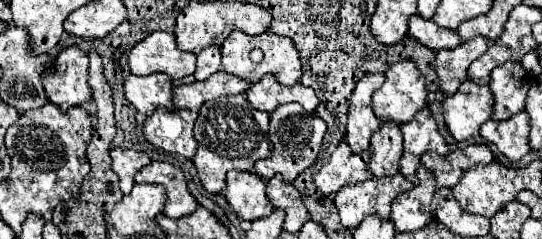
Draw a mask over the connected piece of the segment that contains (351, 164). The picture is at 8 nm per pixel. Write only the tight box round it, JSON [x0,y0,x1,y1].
[314,141,374,197]

